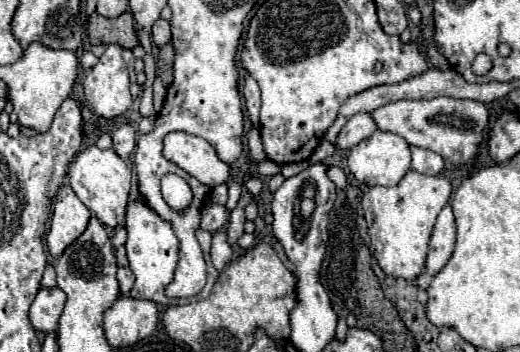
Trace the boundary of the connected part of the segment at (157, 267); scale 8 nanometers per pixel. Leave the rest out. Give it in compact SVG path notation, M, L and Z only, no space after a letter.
M138 198L134 202L128 204L128 210L126 210L126 230L128 230L128 242L126 242L126 254L128 254L128 262L130 262L130 270L134 272L136 276L136 282L134 282L134 288L130 292L132 298L142 298L142 300L152 300L156 304L162 304L162 306L172 306L172 304L190 304L190 302L198 302L198 300L204 300L208 298L216 278L218 278L218 272L216 268L212 266L210 262L210 240L212 240L212 234L208 234L206 230L200 230L196 232L196 238L200 242L200 248L204 252L204 258L208 262L208 282L206 286L202 288L200 294L196 294L192 300L188 298L168 298L166 296L166 286L172 282L174 278L174 270L176 270L176 260L178 260L178 236L174 236L174 230L172 230L172 224L162 220L154 210L150 210L150 206Z

